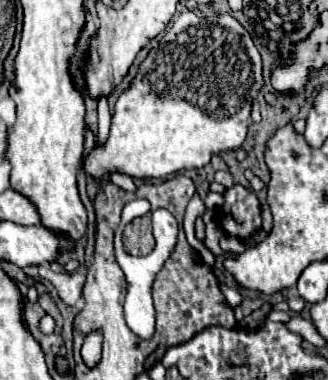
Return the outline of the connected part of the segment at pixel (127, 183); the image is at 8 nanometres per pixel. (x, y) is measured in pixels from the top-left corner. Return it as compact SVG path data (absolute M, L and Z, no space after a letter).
M114 172L110 174L110 181L117 185L118 187L120 187L121 189L124 189L124 191L127 192L136 191L135 183L133 182L132 178L127 175Z

